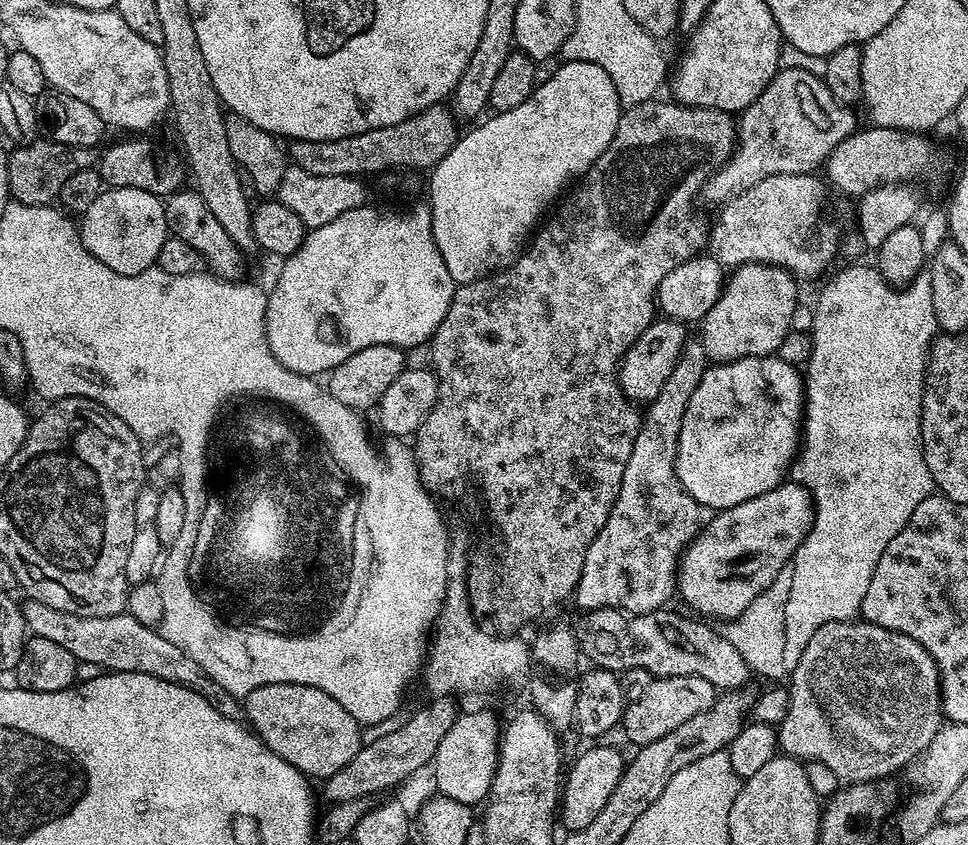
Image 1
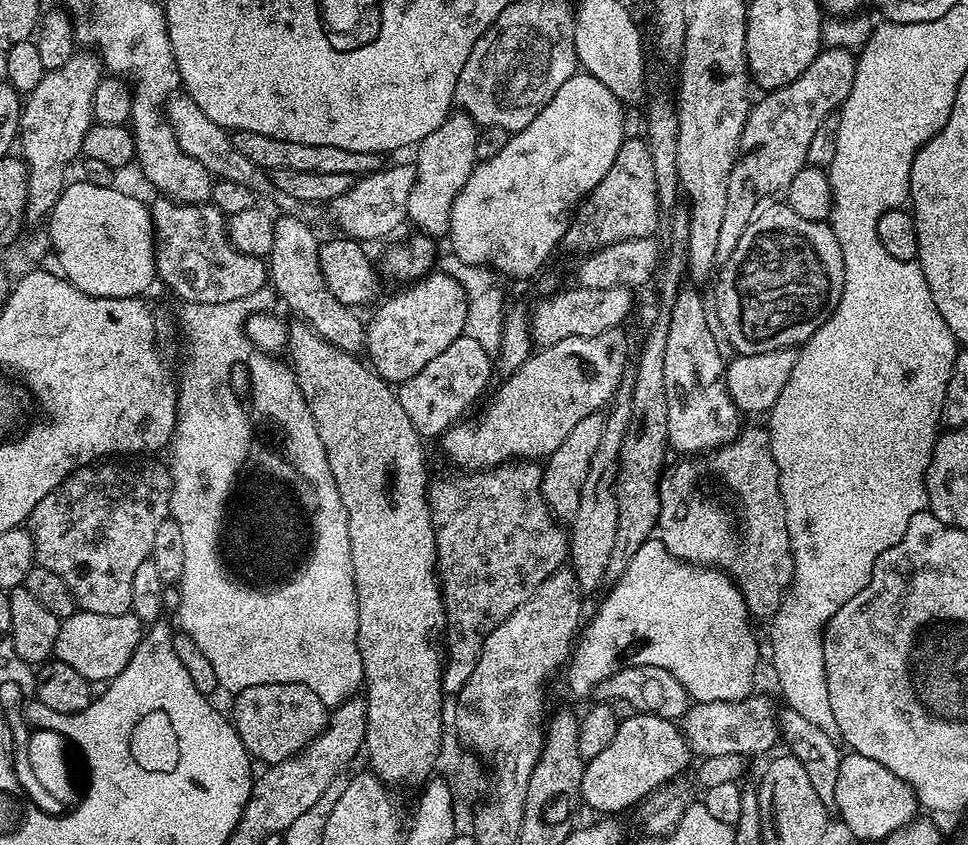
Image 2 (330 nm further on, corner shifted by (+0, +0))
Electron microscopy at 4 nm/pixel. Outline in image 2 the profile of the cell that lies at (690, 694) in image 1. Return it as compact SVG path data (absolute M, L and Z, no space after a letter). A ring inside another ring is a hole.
M759 694L753 695L747 702L742 700L735 700L734 702L710 702L709 704L701 704L699 702L693 703L691 707L689 707L689 710L685 716L682 717L682 719L679 721L678 727L680 731L684 733L684 741L687 742L689 749L691 749L695 755L697 752L697 757L700 758L713 756L714 754L741 754L748 756L750 755L750 752L768 752L772 747L775 746L775 744L778 744L778 741L781 739L777 709L772 709L771 702L768 701L766 697L759 696Z

